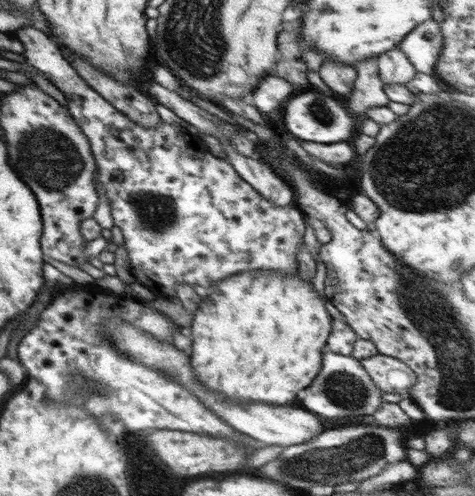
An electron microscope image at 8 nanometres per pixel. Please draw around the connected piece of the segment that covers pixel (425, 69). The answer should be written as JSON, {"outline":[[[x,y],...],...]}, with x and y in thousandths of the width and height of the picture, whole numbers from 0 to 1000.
{"outline":[[[912,38],[880,48],[844,81],[838,95],[861,115],[880,147],[914,149],[926,105],[931,105],[933,67]]]}

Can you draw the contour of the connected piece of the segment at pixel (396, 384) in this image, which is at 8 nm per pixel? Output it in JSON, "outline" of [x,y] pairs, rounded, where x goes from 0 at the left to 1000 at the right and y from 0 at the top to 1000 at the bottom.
{"outline":[[[796,712],[760,726],[762,738],[804,790],[859,798],[880,758],[838,722]]]}

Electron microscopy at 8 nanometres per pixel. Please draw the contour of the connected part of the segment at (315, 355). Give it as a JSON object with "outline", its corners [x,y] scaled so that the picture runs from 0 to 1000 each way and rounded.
{"outline":[[[623,542],[611,550],[518,544],[440,575],[436,591],[406,635],[402,657],[400,736],[417,768],[497,806],[547,806],[577,817],[619,810],[623,790],[653,778],[669,758],[699,665],[701,641],[686,623],[686,605],[669,595],[657,567],[627,554]]]}

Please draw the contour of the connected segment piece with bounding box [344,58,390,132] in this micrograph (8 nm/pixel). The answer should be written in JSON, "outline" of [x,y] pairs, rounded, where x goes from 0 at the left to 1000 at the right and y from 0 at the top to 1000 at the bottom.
{"outline":[[[775,117],[747,127],[752,155],[745,177],[735,194],[724,202],[728,220],[737,224],[749,262],[762,262],[766,244],[775,240],[771,220],[779,216],[815,214],[821,206],[808,181],[808,163],[800,159],[800,145],[789,117]]]}

